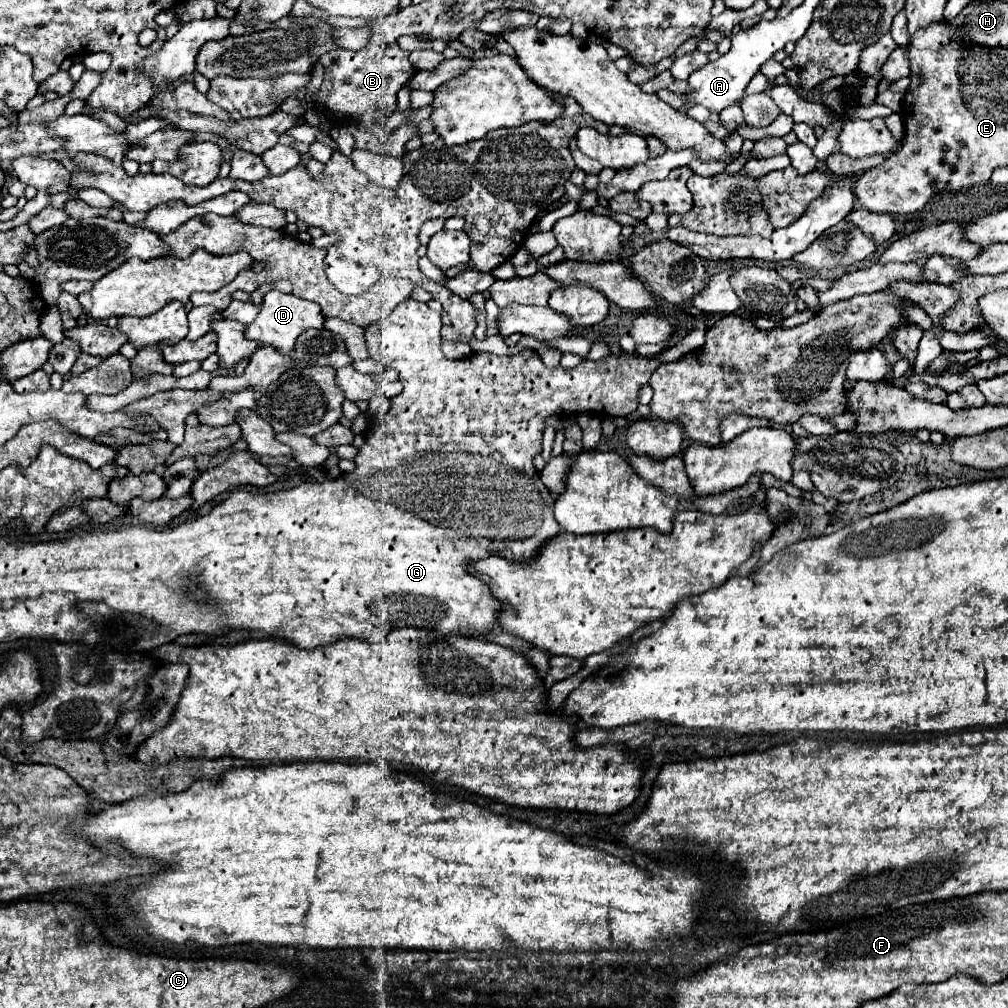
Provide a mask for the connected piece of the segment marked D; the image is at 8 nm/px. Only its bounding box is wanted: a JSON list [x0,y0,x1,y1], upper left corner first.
[245,291,325,353]

